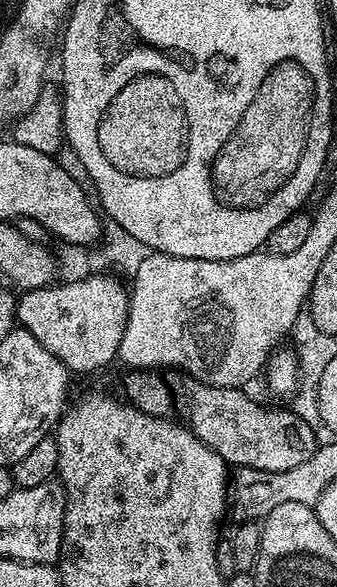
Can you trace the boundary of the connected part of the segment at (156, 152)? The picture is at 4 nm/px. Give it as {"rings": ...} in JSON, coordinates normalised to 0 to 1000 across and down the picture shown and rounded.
{"rings":[[[412,119],[412,126],[389,126],[371,150],[335,164],[312,187],[294,187],[294,201],[282,201],[282,249],[294,249],[294,269],[306,269],[341,296],[365,296],[365,303],[448,310],[457,303],[510,296],[540,279],[549,261],[543,172],[525,164],[513,143],[451,119]]]}

